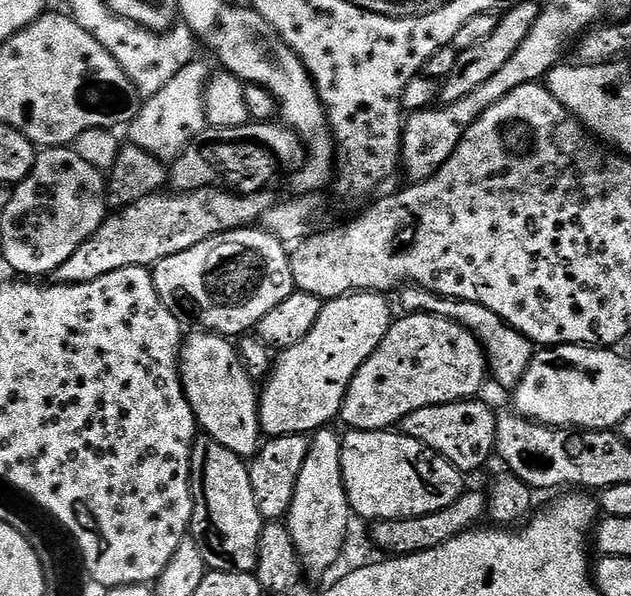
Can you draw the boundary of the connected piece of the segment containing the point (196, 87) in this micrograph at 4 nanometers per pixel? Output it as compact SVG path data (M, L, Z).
M200 61L190 62L164 89L147 96L141 102L140 111L127 128L131 146L146 149L154 157L175 161L194 140L200 138L208 122L205 107L205 88L210 80L208 67Z

